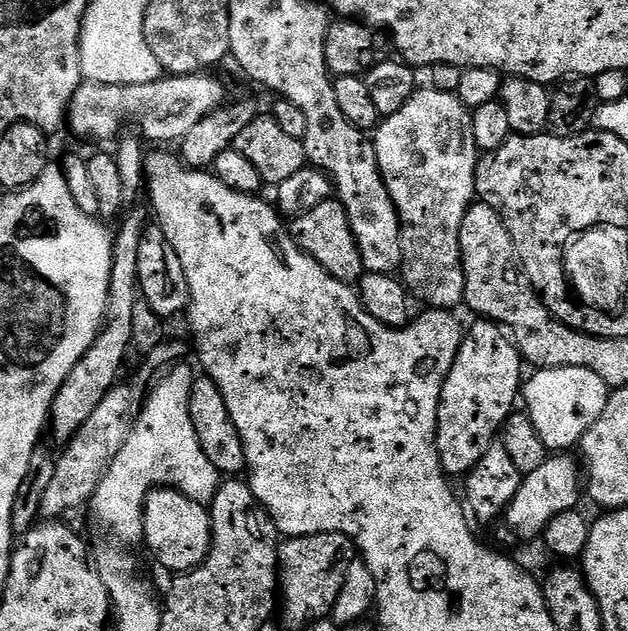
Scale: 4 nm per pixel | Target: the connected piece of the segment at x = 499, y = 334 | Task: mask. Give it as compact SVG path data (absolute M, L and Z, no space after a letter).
M476 320L472 327L470 325L467 327L464 342L454 360L452 370L444 381L438 404L436 447L445 474L467 476L476 467L478 460L482 460L482 456L486 456L486 452L490 452L490 448L497 445L498 435L504 429L504 421L514 413L515 406L512 405L515 404L516 398L518 402L521 397L524 370L526 371L526 366L520 357L520 349L506 333L504 327L487 320Z

